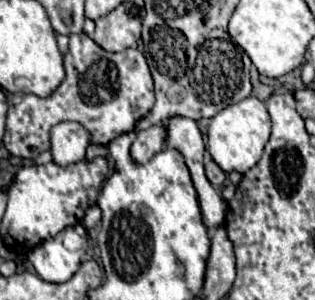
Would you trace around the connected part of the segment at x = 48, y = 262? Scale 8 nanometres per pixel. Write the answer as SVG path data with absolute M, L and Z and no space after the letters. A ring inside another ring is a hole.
M76 224L70 230L74 230L74 234L78 234L78 246L76 248L68 248L64 244L64 234L58 234L56 238L42 242L40 246L36 246L30 254L28 260L32 262L32 266L36 268L38 276L46 282L66 282L70 280L76 270L80 268L82 262L82 254L88 248L88 240L86 240L86 230L84 226Z

